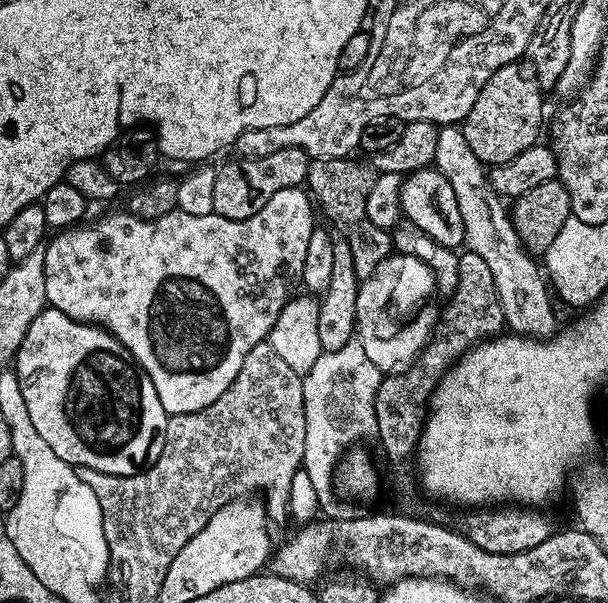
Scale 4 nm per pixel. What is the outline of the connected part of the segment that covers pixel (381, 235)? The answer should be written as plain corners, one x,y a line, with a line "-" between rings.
354,157
334,158
333,160
314,159
307,168
306,189
310,197
323,209
323,214
335,225
334,233
345,240
353,256
356,276
362,280
373,276
377,264
393,253
391,234
377,228
373,220
369,220
369,212
365,212
365,200
369,200
369,192
377,177
376,171
363,162
354,162

